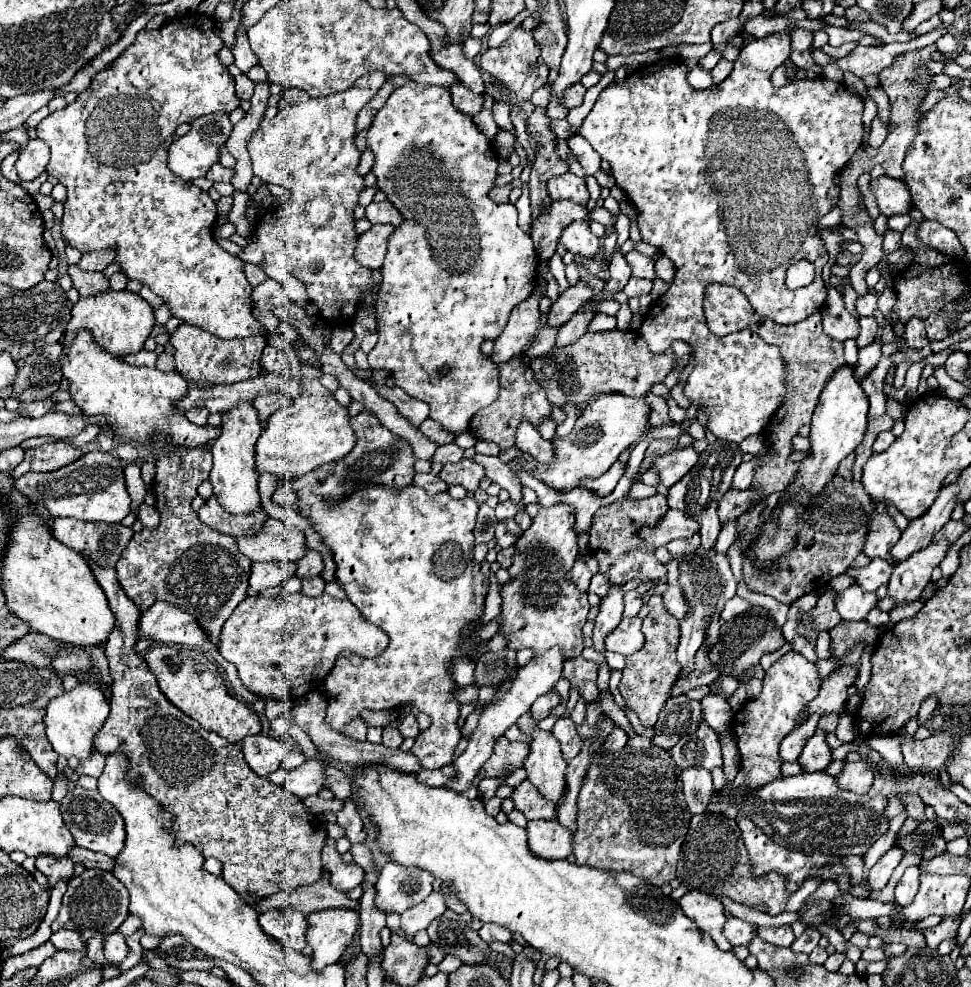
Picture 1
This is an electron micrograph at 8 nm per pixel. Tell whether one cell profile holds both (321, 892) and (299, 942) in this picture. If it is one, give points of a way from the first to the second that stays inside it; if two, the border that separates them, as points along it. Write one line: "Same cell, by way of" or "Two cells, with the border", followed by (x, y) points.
Two cells, with the border (258, 915), (273, 908), (292, 906), (295, 910), (301, 911), (307, 916)

